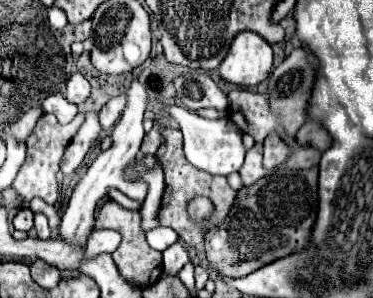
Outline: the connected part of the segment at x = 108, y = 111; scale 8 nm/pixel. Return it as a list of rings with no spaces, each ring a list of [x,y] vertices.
[[[119,95],[103,105],[103,109],[99,111],[99,119],[101,119],[103,129],[113,129],[113,125],[119,121],[119,117],[123,113],[123,103],[125,103],[125,95]]]

